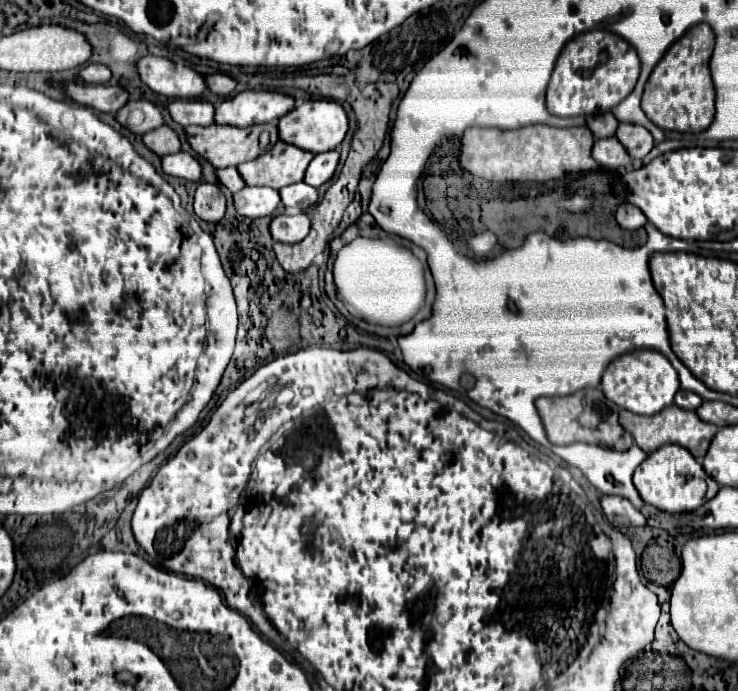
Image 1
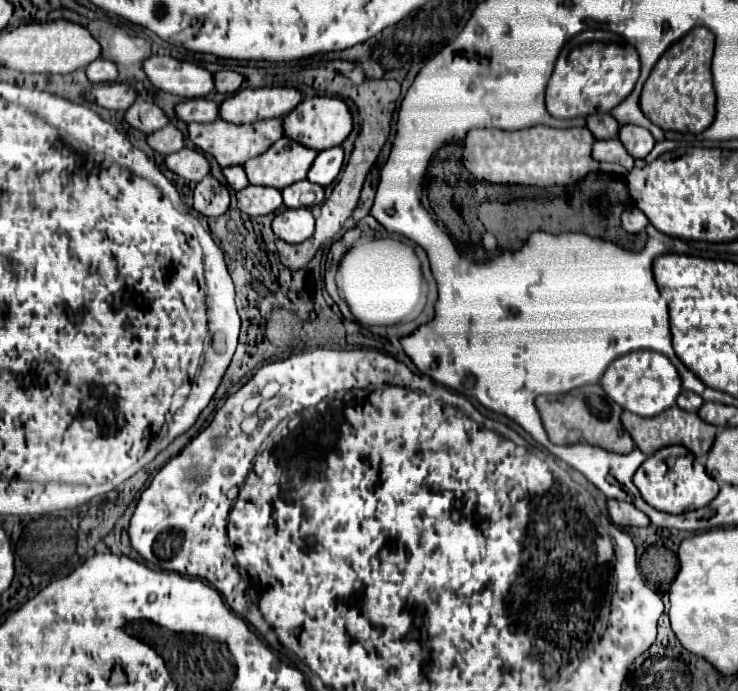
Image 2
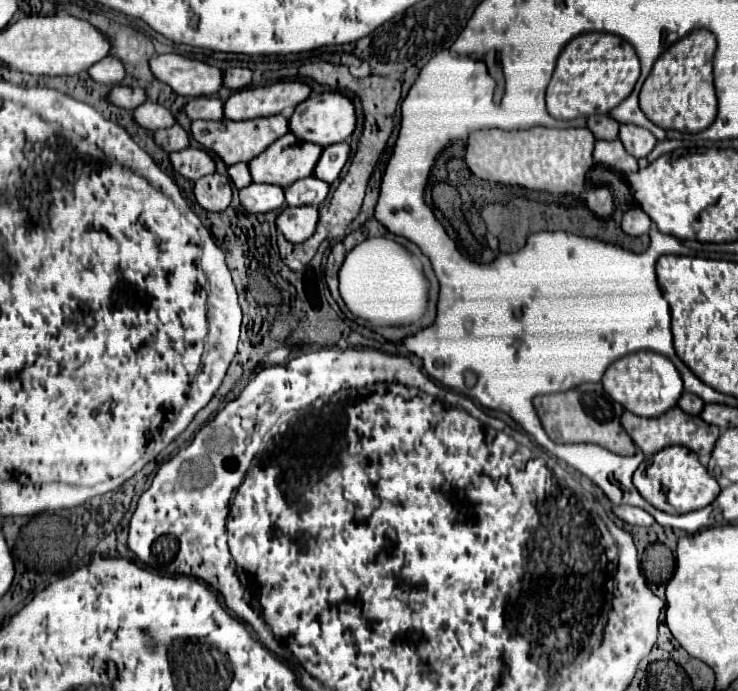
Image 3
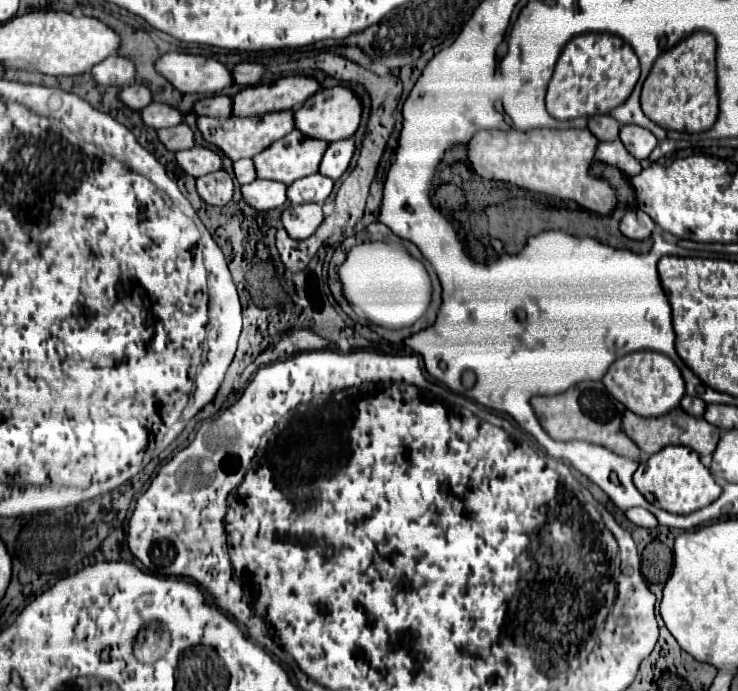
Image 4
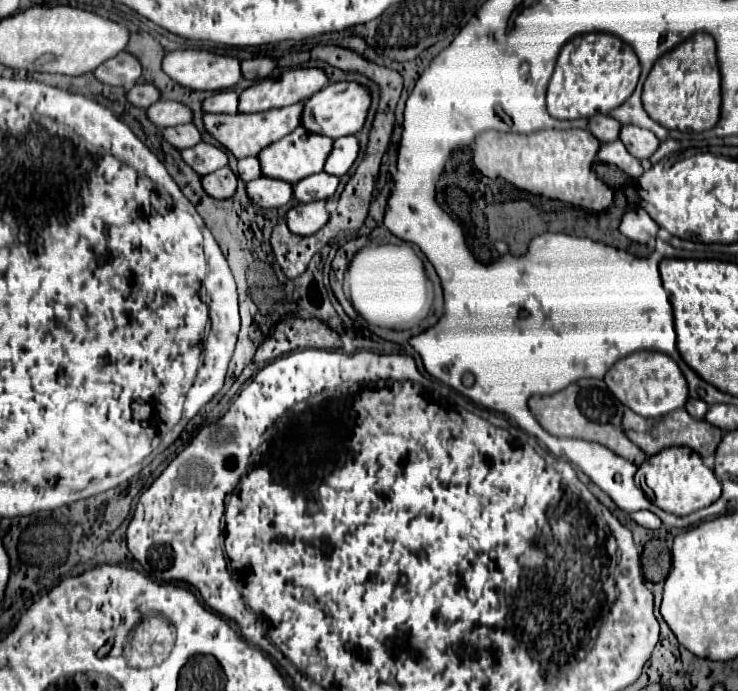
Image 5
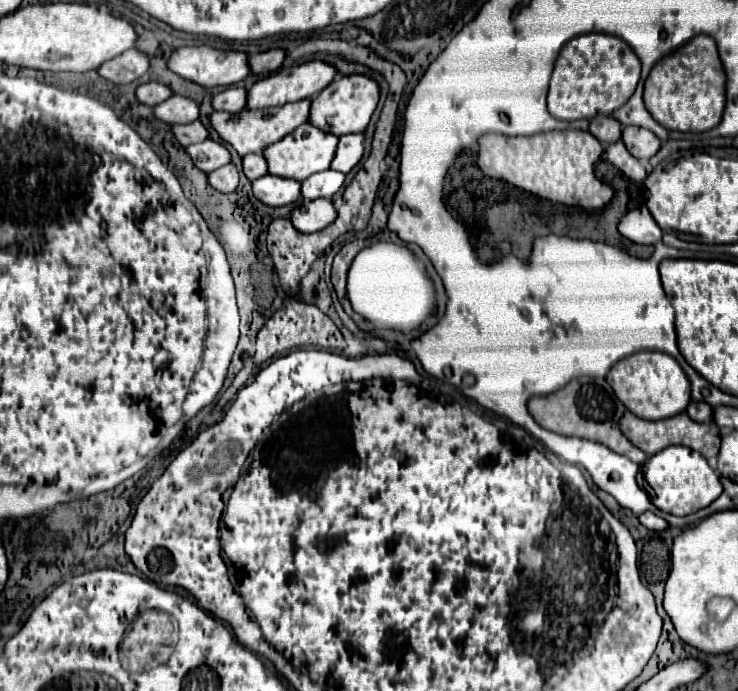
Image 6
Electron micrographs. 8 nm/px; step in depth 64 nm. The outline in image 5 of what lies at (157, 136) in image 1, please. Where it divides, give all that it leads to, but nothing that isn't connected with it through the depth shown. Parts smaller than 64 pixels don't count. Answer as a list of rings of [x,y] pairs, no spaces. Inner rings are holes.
[[[192,122],[190,124],[182,124],[182,126],[164,128],[162,134],[164,134],[164,140],[168,144],[172,144],[174,148],[178,148],[178,150],[196,146],[200,142],[200,132],[196,130],[196,126]]]

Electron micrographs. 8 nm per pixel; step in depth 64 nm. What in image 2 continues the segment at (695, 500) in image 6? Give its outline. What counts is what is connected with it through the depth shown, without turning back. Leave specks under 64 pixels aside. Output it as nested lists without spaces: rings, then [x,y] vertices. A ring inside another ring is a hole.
[[[664,446],[658,450],[658,454],[646,458],[640,470],[634,474],[634,484],[650,506],[666,514],[684,514],[702,508],[718,494],[718,484],[706,474],[704,466],[698,464],[694,454],[690,454],[690,450],[684,446]]]

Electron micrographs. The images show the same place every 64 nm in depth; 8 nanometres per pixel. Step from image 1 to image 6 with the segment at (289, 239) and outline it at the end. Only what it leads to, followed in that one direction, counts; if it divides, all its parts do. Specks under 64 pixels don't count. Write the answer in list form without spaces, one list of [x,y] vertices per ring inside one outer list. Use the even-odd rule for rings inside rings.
[[[326,198],[302,202],[292,210],[290,220],[292,220],[292,226],[302,234],[318,232],[336,220],[336,208],[332,200],[326,200]]]

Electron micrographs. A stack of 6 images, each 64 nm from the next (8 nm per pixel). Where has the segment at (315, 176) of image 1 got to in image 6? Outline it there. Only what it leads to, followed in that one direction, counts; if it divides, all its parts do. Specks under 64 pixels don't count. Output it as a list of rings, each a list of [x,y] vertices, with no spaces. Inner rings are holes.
[[[346,134],[338,142],[338,150],[334,162],[330,164],[332,170],[348,174],[364,154],[364,136],[362,134]]]

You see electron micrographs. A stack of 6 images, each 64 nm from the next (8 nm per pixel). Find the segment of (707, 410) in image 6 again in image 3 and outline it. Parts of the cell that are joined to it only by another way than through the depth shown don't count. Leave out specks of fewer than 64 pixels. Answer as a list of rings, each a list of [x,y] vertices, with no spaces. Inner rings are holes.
[[[684,392],[682,396],[680,396],[680,400],[678,400],[678,406],[682,408],[682,410],[686,410],[688,414],[694,414],[694,416],[698,416],[700,412],[702,412],[702,406],[704,406],[704,402],[696,396],[696,394],[690,394],[690,392]]]

